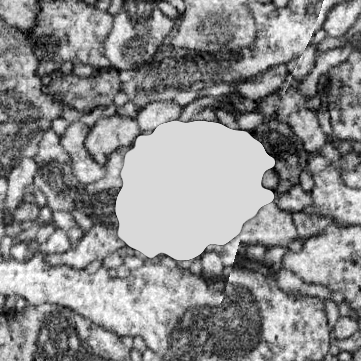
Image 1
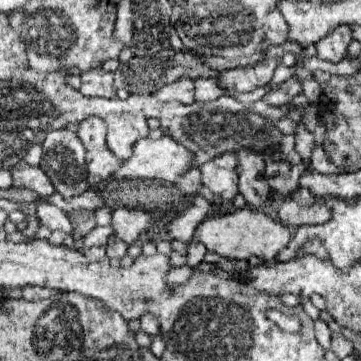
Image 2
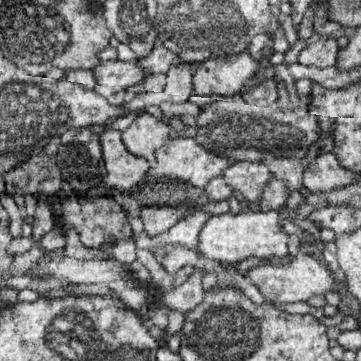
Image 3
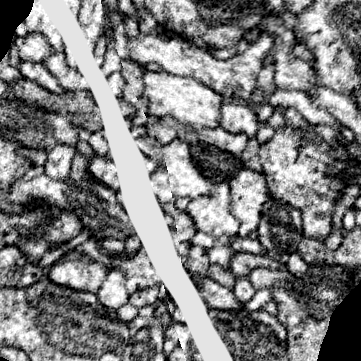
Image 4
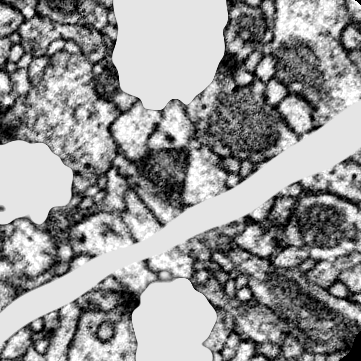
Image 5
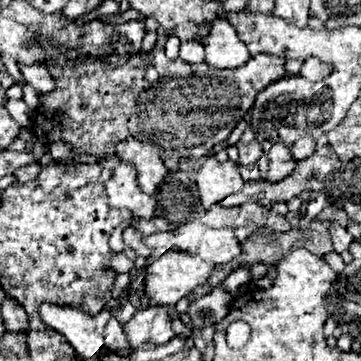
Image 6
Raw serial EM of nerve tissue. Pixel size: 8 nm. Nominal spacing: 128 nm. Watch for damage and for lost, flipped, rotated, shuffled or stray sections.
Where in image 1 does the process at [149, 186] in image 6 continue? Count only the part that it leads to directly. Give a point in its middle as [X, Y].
[107, 135]

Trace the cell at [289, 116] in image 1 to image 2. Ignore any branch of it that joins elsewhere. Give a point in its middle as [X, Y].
[304, 138]

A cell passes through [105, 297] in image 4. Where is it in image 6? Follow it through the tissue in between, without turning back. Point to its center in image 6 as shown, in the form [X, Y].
[193, 52]

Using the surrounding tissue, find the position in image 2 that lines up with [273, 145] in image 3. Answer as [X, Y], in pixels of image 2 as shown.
[260, 144]

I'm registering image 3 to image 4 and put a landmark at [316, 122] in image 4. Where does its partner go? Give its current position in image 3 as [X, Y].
[98, 272]

